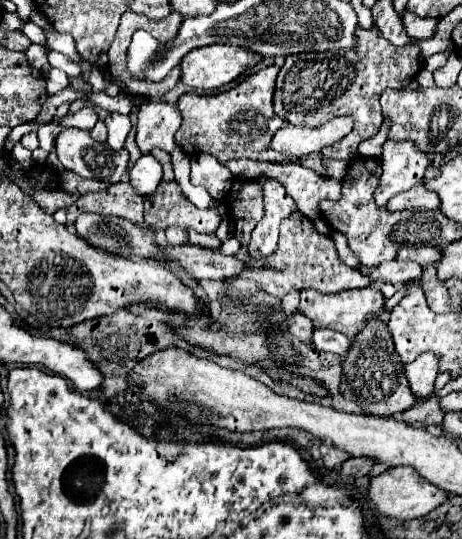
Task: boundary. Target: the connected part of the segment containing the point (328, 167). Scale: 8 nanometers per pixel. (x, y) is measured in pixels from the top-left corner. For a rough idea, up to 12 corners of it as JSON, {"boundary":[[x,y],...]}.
{"boundary":[[277,66],[213,96],[183,94],[191,158],[299,162],[341,180],[347,162],[271,150]]}

